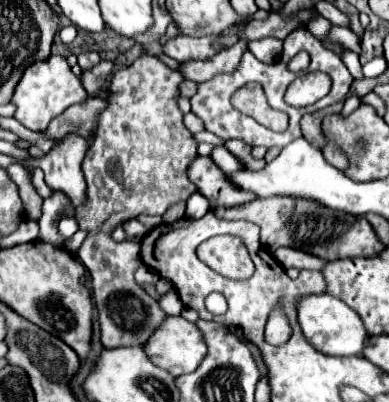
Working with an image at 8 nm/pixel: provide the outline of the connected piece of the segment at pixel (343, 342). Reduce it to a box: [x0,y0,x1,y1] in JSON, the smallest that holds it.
[296,293,368,355]

